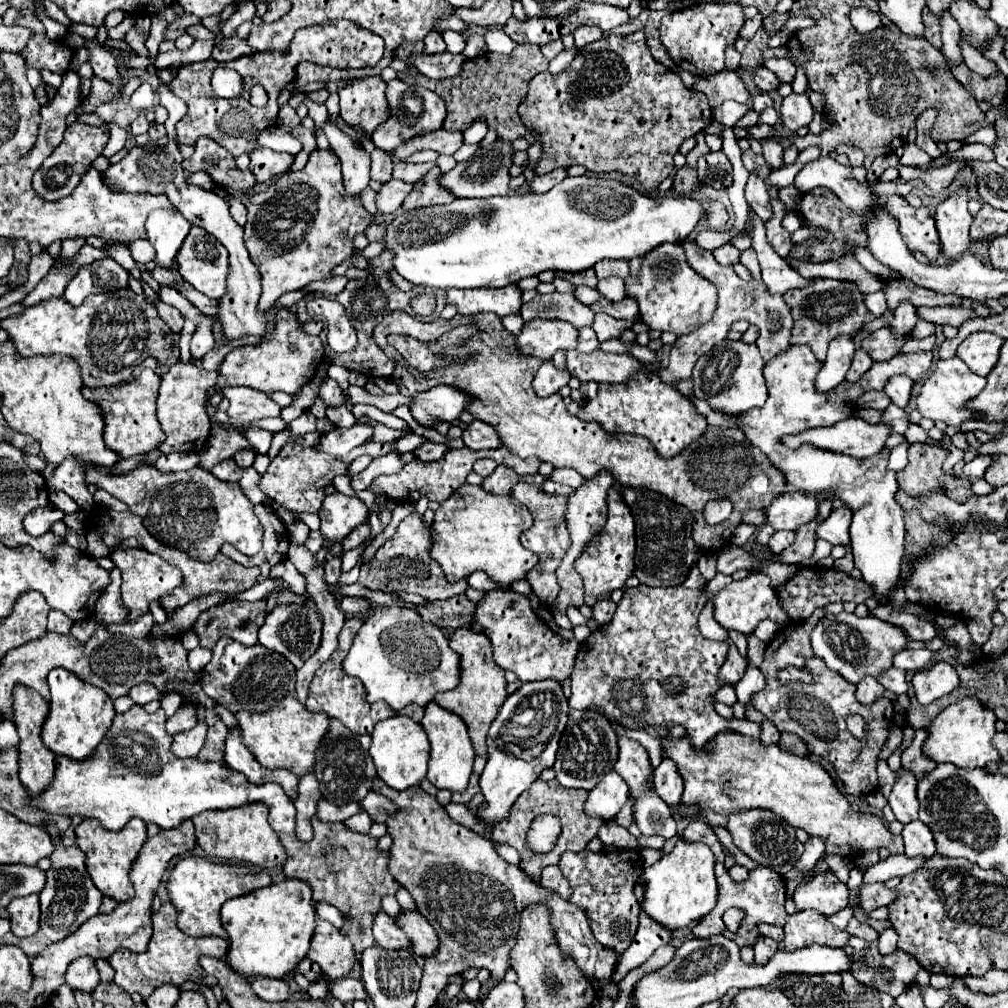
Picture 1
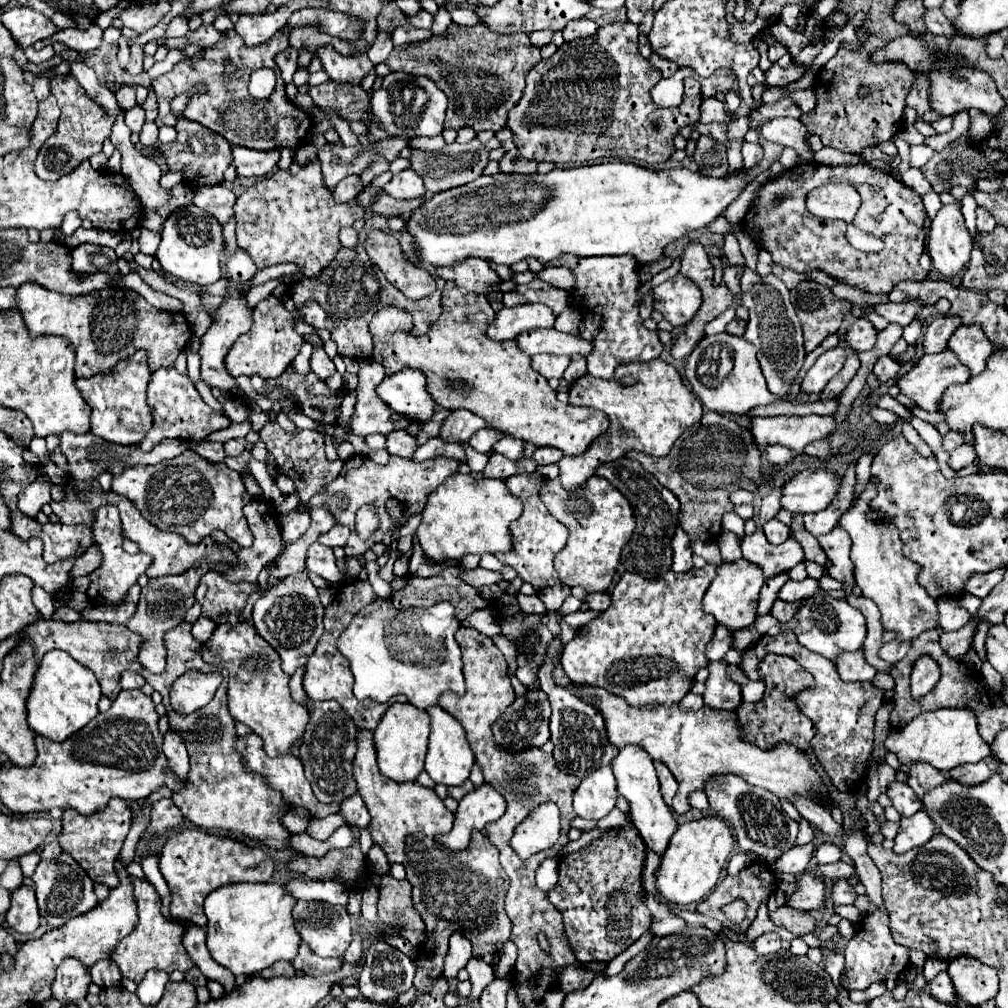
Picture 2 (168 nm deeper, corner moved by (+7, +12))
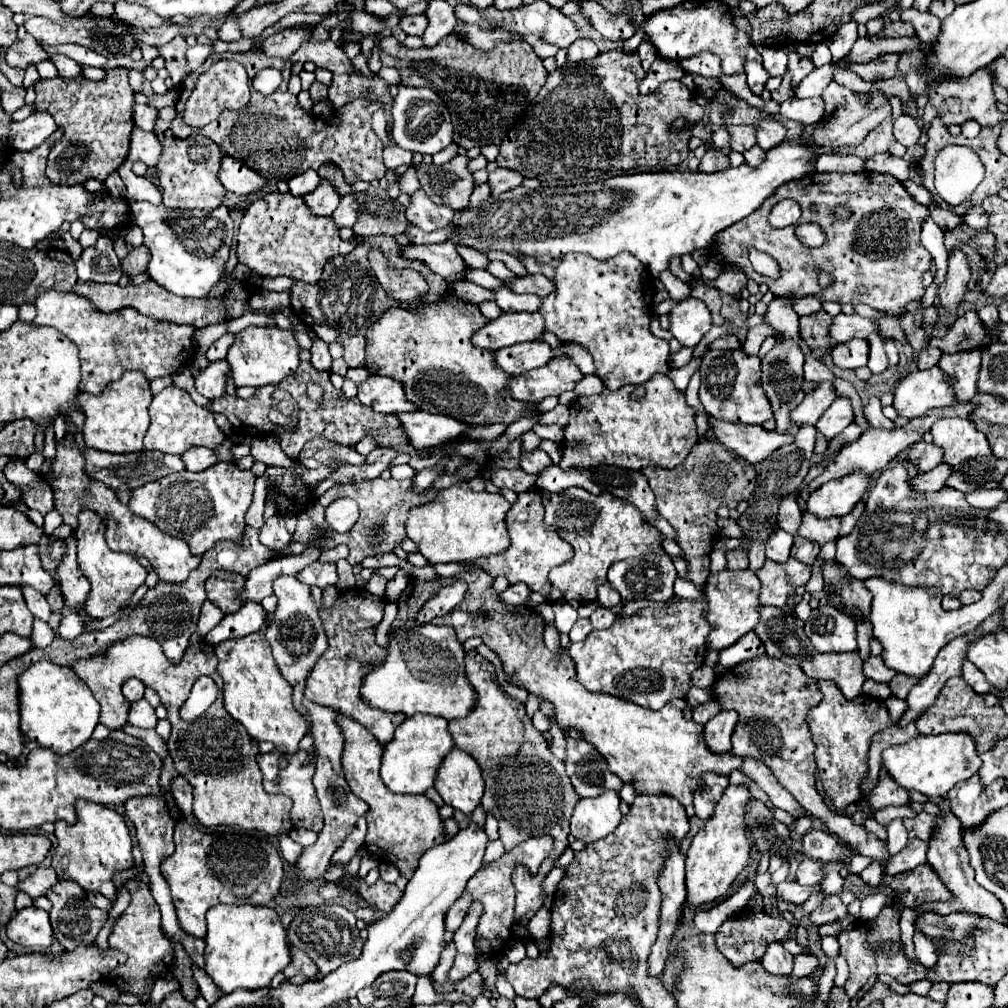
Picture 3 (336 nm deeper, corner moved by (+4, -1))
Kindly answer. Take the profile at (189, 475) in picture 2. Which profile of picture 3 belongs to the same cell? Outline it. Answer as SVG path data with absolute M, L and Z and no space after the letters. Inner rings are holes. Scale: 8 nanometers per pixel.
M218 462L202 472L190 472L180 470L176 474L170 474L168 478L162 478L160 482L148 482L148 486L140 486L132 490L128 508L146 520L150 520L154 526L158 526L164 534L170 534L172 538L182 538L188 542L192 554L204 554L212 546L216 546L220 540L230 540L234 544L242 542L242 534L246 528L246 512L252 504L252 492L254 492L254 474L242 472L236 464Z

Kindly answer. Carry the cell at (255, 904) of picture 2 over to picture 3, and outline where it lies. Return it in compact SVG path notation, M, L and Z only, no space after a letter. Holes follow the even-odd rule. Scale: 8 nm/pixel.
M218 904L208 910L206 922L208 934L204 950L204 970L224 994L230 994L238 988L266 988L270 986L272 978L282 972L292 960L286 930L282 926L280 914L274 908Z

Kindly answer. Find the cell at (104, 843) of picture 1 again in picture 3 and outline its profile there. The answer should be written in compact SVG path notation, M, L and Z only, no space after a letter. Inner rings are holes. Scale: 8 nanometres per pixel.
M84 800L76 804L76 814L78 814L78 822L72 826L66 822L56 822L58 846L52 856L52 868L58 872L58 878L76 880L84 890L100 892L108 900L114 900L116 884L112 876L116 872L128 870L134 864L132 840L126 820L122 814L118 814L108 806L84 802Z

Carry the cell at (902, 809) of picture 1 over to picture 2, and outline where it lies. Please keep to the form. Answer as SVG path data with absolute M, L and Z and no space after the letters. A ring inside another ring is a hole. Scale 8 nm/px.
M893 781L889 785L887 795L893 801L893 807L903 815L903 817L911 817L913 813L917 813L921 809L921 801L917 799L917 795L913 793L913 789L909 789L907 783L899 783Z

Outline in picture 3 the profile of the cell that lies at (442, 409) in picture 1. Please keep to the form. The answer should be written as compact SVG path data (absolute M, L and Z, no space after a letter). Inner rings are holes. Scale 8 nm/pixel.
M372 374L362 384L358 384L358 400L382 414L418 410L418 406L406 398L404 386L386 376Z

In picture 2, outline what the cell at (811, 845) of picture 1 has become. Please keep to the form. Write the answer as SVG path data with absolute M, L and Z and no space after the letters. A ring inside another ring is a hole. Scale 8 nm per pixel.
M811 843L809 845L803 845L803 847L789 849L787 853L781 855L781 859L775 863L775 867L781 873L799 875L799 873L803 873L807 869L809 861L811 861Z

